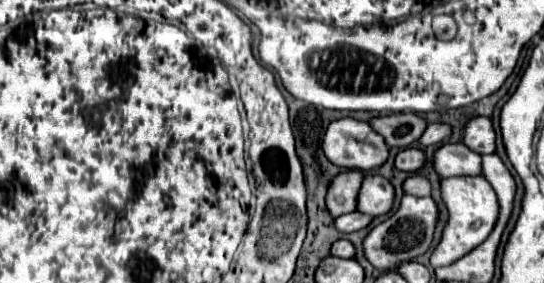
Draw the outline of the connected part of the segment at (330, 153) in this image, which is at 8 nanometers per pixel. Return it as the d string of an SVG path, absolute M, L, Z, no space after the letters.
M344 117L344 119L338 119L338 121L330 123L330 127L324 135L322 149L334 165L344 167L344 169L358 169L358 171L378 169L390 157L390 149L386 145L386 141L382 141L382 137L378 133L374 133L374 129L368 123L356 121L352 117Z

